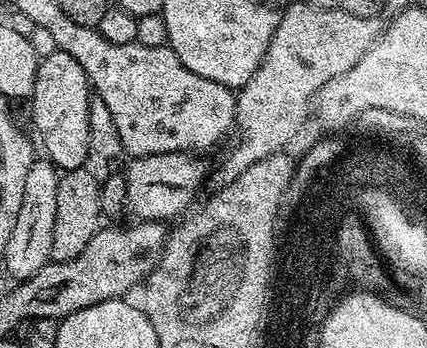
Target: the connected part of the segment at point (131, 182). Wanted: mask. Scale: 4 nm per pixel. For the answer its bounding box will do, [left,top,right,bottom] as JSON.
[126,151,208,221]

